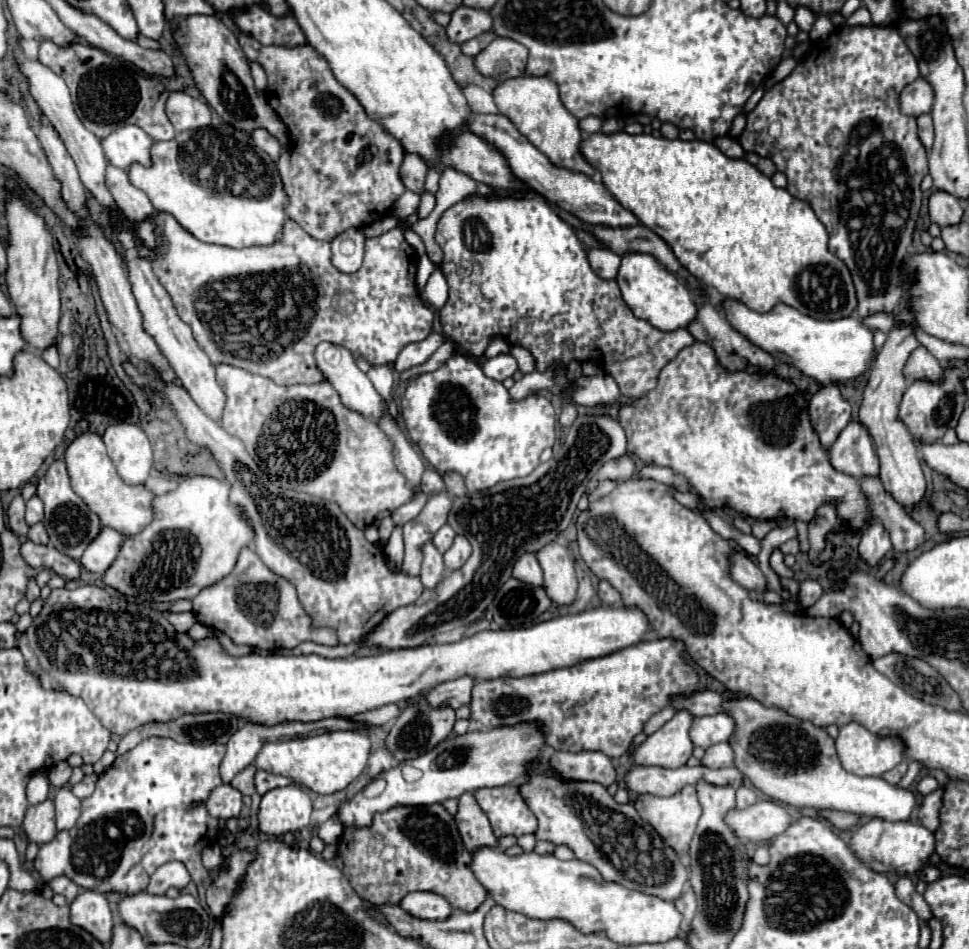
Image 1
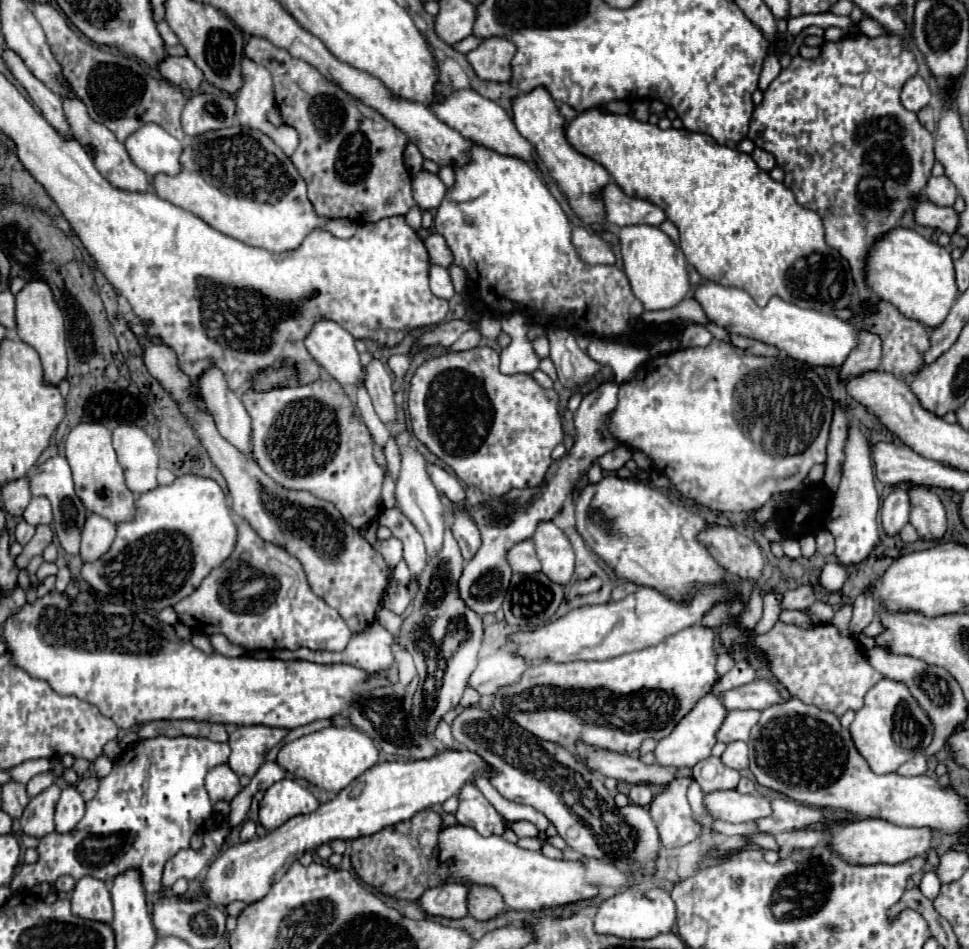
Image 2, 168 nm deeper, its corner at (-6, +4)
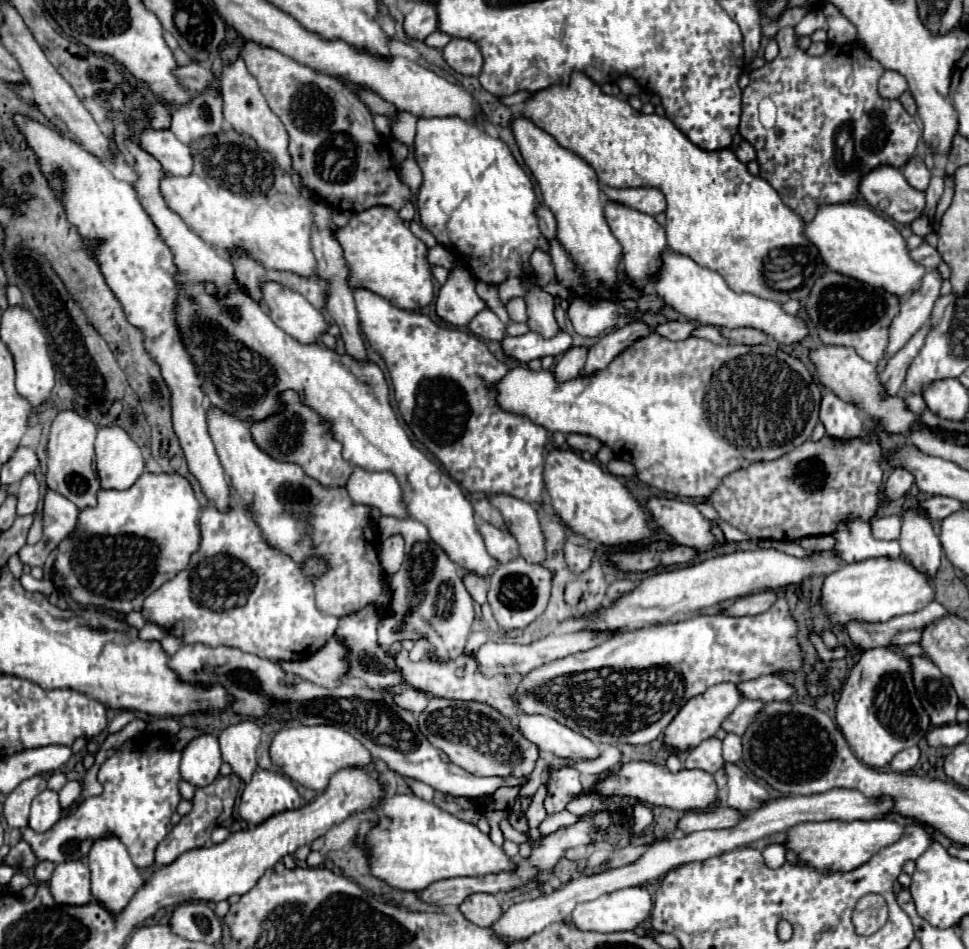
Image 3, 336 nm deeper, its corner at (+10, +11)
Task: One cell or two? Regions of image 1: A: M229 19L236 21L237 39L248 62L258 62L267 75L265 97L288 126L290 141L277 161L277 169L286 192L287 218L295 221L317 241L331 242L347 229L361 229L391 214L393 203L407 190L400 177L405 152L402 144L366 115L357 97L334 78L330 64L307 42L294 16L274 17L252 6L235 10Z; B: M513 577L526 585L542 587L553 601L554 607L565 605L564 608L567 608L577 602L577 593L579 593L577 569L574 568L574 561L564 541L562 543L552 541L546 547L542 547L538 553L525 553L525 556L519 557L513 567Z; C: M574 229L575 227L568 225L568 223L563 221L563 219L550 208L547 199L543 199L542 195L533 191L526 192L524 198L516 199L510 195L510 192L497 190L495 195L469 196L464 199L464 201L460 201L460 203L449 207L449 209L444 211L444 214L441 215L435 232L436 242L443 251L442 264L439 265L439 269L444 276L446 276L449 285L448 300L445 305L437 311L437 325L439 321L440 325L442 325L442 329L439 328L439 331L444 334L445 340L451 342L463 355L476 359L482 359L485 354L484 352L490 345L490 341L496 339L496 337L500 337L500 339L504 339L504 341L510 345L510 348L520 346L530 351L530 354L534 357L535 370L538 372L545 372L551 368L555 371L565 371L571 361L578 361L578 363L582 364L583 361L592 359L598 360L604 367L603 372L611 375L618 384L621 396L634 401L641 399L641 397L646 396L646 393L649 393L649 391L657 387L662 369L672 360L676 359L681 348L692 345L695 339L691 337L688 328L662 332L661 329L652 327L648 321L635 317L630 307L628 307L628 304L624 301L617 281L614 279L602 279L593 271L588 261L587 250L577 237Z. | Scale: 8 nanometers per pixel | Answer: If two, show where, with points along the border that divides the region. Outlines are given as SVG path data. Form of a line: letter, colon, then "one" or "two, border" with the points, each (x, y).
A: two, border (238, 32), (245, 31), (267, 45), (293, 45), (307, 42)
B: two, border (535, 553), (543, 573), (543, 587)
C: one

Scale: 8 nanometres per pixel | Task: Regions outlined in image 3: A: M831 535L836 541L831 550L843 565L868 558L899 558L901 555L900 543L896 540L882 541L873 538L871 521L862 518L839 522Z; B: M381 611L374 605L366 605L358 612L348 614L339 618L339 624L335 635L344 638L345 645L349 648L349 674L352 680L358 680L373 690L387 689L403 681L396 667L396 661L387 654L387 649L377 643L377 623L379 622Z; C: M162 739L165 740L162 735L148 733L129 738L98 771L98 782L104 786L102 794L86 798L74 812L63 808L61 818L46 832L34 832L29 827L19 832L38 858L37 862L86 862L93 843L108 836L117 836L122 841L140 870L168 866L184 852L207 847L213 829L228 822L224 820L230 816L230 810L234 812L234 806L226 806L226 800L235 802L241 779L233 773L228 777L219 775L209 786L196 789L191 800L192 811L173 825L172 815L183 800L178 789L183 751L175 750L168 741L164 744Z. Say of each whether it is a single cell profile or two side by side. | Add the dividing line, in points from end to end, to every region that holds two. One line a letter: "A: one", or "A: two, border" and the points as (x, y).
A: one
B: one
C: two, border (173, 825), (154, 850), (154, 866)

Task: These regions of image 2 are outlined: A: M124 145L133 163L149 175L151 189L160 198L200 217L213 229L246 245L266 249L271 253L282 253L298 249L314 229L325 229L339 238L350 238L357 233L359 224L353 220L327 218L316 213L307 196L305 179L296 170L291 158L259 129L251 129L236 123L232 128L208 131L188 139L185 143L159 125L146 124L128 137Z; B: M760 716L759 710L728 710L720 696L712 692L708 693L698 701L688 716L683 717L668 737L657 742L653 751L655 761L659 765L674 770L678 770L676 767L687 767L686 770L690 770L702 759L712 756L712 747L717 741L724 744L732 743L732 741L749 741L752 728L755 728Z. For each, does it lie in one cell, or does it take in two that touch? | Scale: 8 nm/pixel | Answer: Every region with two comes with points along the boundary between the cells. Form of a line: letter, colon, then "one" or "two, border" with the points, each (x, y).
A: two, border (185, 143), (179, 157), (181, 170), (175, 175), (159, 173), (150, 179)
B: two, border (729, 710), (715, 734), (717, 740)

